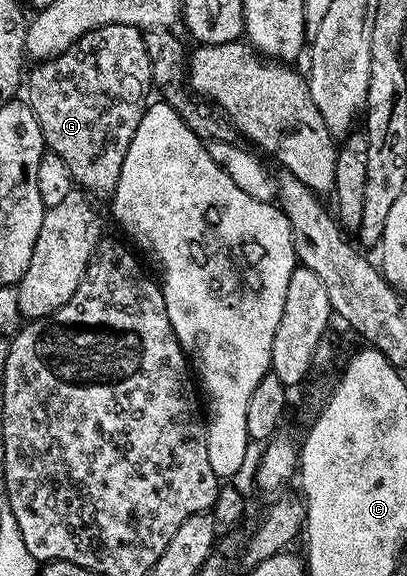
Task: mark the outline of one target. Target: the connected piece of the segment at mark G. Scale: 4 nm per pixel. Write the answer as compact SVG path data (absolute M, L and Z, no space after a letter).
M123 23L97 27L69 47L63 55L41 60L35 67L38 68L28 75L28 102L38 118L43 144L64 160L64 165L68 165L71 177L81 190L95 200L109 200L120 181L120 169L132 137L146 112L146 94L152 91L150 58L143 32Z

